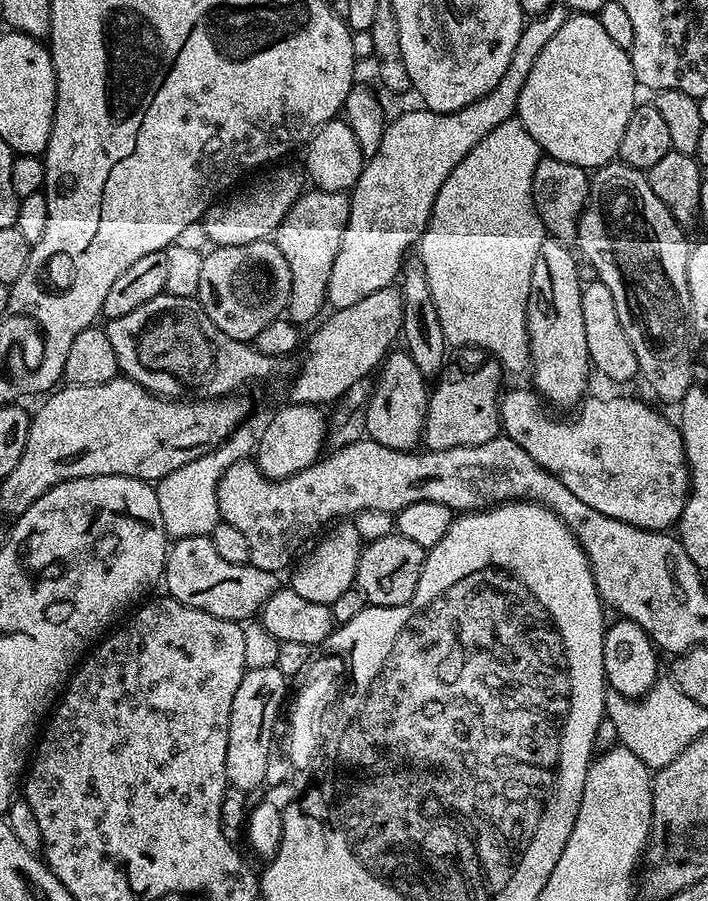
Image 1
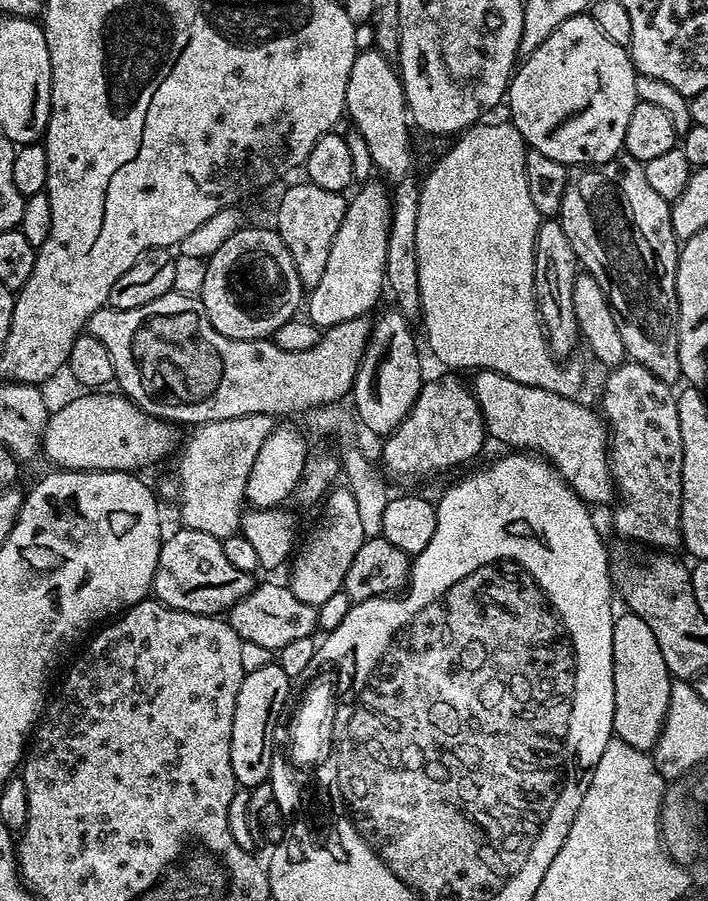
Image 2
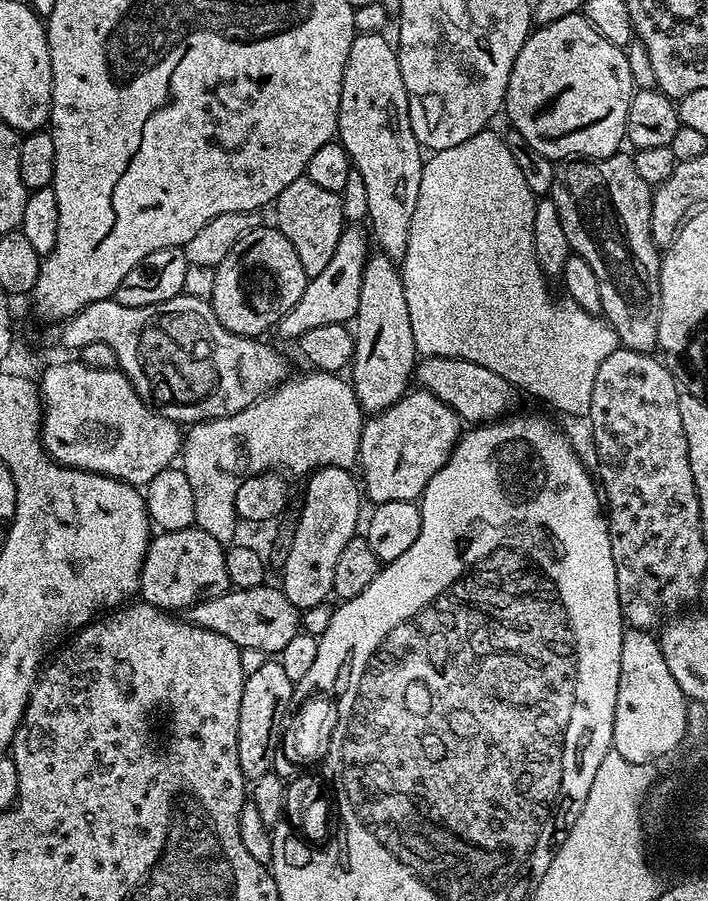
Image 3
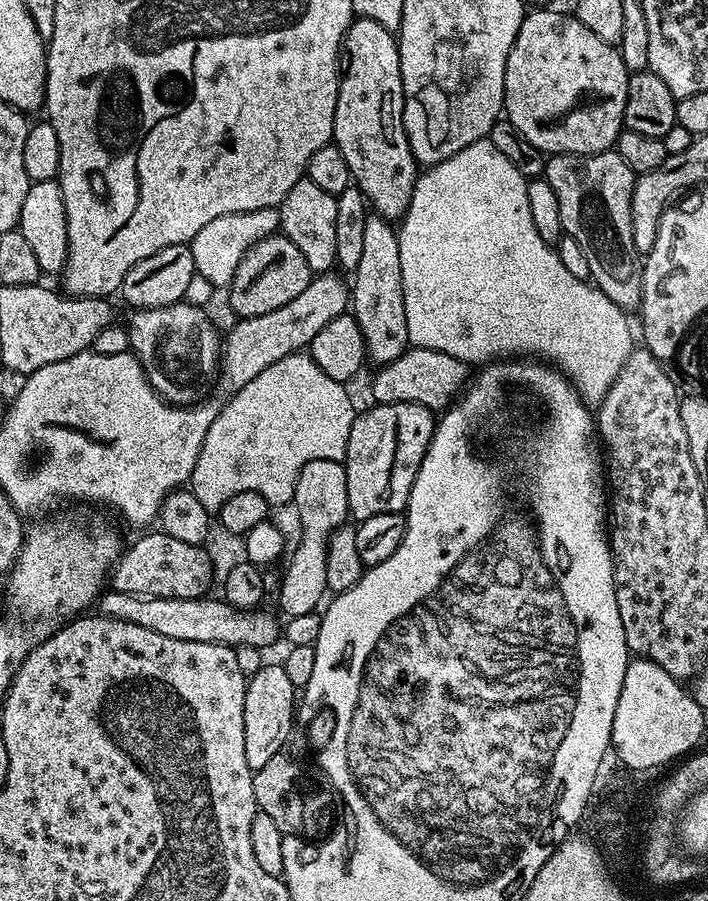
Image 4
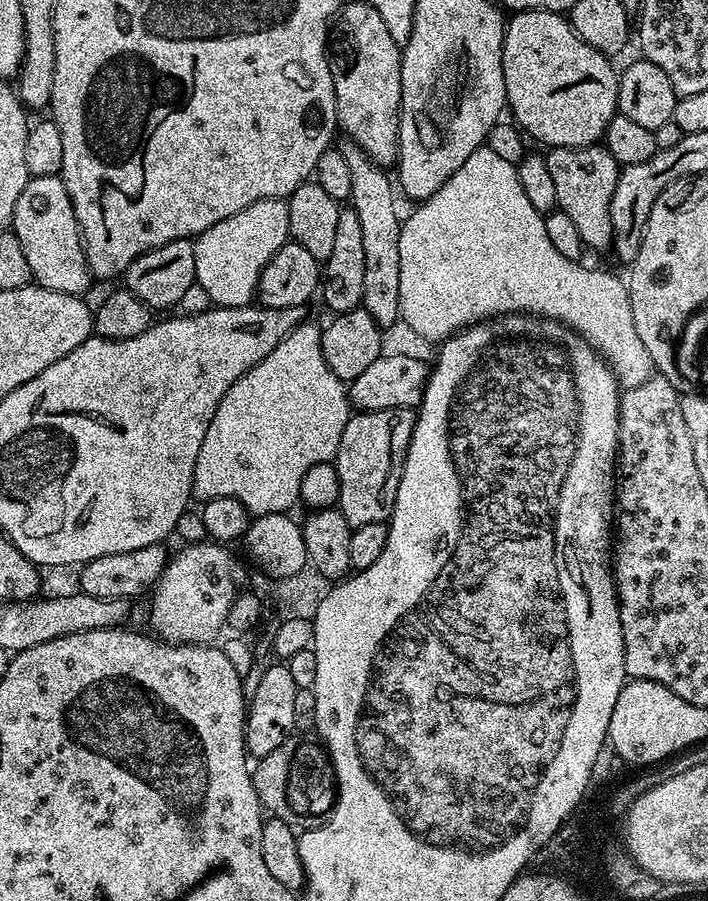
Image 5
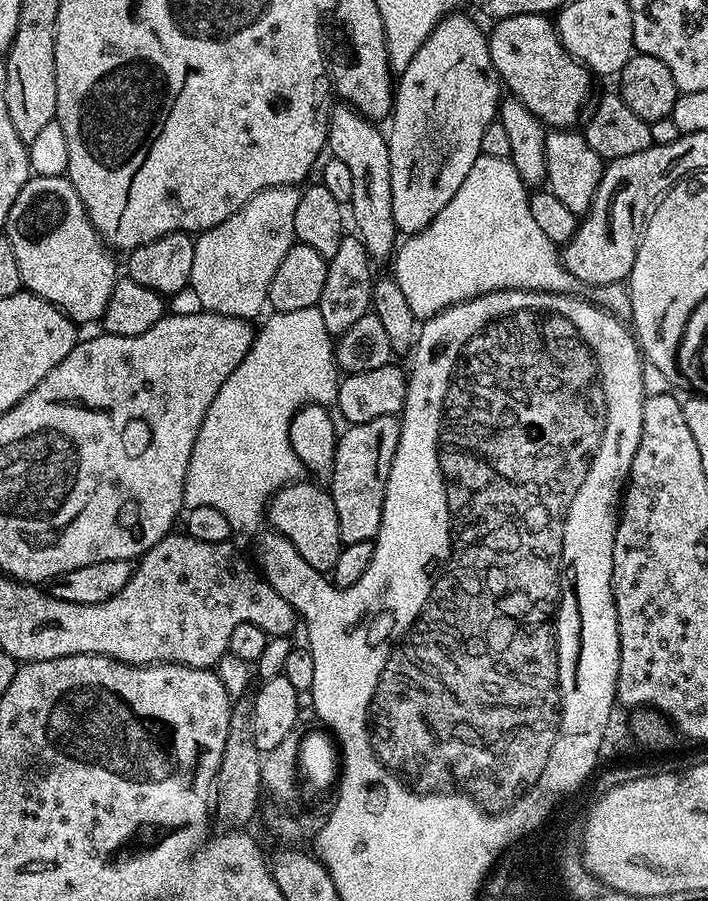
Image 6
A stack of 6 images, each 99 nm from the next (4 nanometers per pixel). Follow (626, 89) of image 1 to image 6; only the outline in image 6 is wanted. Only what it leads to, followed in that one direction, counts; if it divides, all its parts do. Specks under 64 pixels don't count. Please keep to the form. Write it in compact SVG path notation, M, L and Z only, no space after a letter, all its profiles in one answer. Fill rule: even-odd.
M518 14L497 20L487 33L490 58L494 62L503 87L520 100L549 129L571 129L585 111L584 103L592 92L593 73L576 61L560 45L555 23L547 15ZM584 108L584 109L583 109ZM580 111L581 116L580 116ZM580 116L580 117L579 117Z

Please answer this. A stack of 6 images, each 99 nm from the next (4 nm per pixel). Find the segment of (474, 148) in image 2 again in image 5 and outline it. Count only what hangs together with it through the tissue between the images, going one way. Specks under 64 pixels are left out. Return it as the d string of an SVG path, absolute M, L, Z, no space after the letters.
M481 146L450 174L450 178L436 191L428 200L415 205L416 212L403 217L400 225L400 237L398 238L398 266L400 272L398 277L398 306L400 307L400 320L416 336L424 340L436 340L443 342L455 336L457 332L467 328L469 324L478 324L482 320L490 320L494 316L511 316L513 314L531 314L534 316L546 316L549 320L559 320L561 324L568 325L583 338L591 348L595 348L599 355L608 362L608 367L616 375L621 389L640 386L654 375L652 359L646 346L642 346L642 338L638 338L638 330L634 327L634 314L630 310L630 298L628 297L628 286L623 279L620 280L612 272L603 272L600 268L587 268L580 260L571 260L558 254L550 237L546 235L544 216L538 210L534 210L533 204L526 198L522 190L522 182L516 173L517 165L505 162L494 150Z

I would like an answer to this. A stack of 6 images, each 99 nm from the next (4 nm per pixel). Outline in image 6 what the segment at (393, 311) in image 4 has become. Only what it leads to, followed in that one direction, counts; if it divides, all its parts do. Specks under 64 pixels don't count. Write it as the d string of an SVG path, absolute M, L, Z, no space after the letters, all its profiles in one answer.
M343 102L337 103L328 115L326 148L331 159L343 162L350 170L350 178L354 182L350 220L351 223L352 220L356 223L355 235L360 237L369 256L373 261L380 262L395 253L398 233L394 222L394 194L390 190L388 138L383 131L379 132L376 128L379 127L367 116L363 116L357 108Z

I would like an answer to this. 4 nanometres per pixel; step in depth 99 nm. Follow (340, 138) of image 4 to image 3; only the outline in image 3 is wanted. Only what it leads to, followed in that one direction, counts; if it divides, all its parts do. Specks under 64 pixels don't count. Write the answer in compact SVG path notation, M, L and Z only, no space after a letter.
M361 32L350 46L346 66L342 74L342 94L338 106L336 130L338 142L352 159L352 167L362 174L366 185L367 227L375 247L394 261L403 261L406 244L410 242L410 222L414 222L414 206L418 206L418 186L422 186L422 170L425 153L410 126L406 82L402 82L402 70L397 49L379 32Z

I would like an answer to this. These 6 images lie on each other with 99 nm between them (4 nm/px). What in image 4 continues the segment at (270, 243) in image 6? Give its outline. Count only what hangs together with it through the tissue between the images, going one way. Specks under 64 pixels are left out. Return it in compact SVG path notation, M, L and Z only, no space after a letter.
M279 208L266 210L250 210L242 214L222 214L222 218L214 218L198 234L194 234L190 245L194 254L194 266L197 276L206 278L213 289L224 290L234 278L234 270L242 262L242 258L262 238L273 235L280 226Z

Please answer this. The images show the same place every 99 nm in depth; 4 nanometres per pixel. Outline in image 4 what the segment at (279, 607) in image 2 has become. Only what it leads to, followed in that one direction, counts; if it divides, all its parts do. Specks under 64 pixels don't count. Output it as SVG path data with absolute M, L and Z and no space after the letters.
M105 591L98 601L98 612L115 620L134 622L154 630L154 634L166 634L166 638L182 638L182 642L214 642L229 646L254 646L261 650L282 636L281 621L276 621L268 610L241 610L230 606L222 598L158 598L157 596L131 596L125 592Z

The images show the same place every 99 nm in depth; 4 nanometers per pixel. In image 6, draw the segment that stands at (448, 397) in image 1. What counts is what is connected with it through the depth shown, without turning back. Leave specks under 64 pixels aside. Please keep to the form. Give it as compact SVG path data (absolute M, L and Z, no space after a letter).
M396 416L370 418L370 422L348 424L345 429L339 433L330 467L330 491L334 510L338 510L338 534L344 544L375 541L382 522L390 466L400 441L400 420Z

